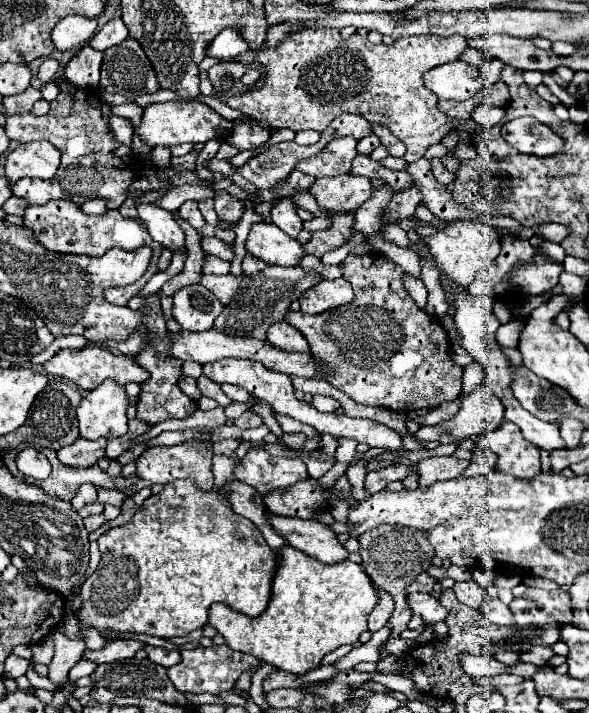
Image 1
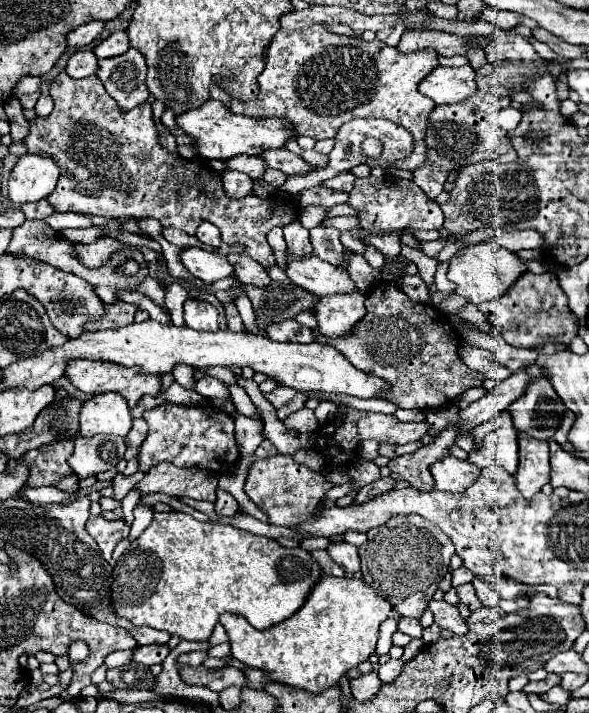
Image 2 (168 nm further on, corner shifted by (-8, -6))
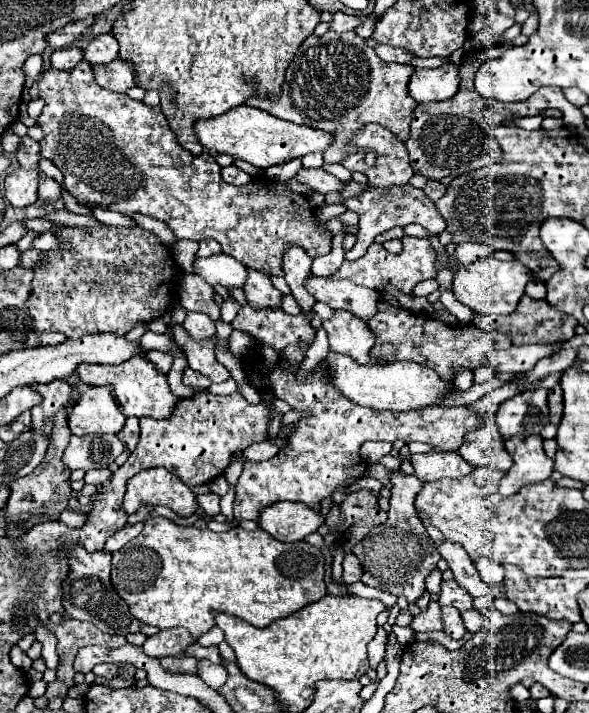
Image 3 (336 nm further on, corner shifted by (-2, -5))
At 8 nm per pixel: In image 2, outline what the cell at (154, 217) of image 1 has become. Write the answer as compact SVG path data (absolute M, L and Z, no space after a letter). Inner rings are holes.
M187 247L181 253L181 261L191 271L191 275L195 275L207 283L215 283L219 279L233 275L233 265L225 257L205 251L205 249Z

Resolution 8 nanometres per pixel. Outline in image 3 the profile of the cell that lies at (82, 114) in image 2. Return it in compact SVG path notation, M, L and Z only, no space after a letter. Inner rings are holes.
M85 60L67 72L49 68L41 74L37 86L39 96L45 102L45 108L37 118L37 126L45 134L45 138L39 142L41 156L51 160L63 172L63 188L79 204L87 204L91 208L101 206L103 210L125 216L145 214L157 218L165 222L179 240L215 238L225 254L269 276L283 274L281 258L287 244L307 248L311 258L323 256L331 250L331 232L315 224L315 208L307 204L305 196L291 192L285 182L275 182L269 178L253 178L247 186L225 184L219 174L219 164L207 152L193 156L177 142L161 112L161 106L147 106L131 100L127 94L103 90L95 84L91 64Z

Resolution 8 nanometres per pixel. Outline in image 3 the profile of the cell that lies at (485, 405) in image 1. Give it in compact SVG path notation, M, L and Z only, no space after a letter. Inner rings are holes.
M485 420L479 428L469 430L459 448L459 454L471 466L491 466L507 472L513 464L509 452L505 452L505 438L499 432L495 420Z

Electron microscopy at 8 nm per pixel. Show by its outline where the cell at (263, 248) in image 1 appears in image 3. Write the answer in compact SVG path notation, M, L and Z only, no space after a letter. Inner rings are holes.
M311 274L305 280L305 290L319 302L329 304L333 310L349 310L361 320L369 320L375 314L379 292L357 286L351 280L335 280L331 276Z

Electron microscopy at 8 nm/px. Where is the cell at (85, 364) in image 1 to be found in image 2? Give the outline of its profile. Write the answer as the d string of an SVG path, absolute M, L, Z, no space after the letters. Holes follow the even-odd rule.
M75 359L69 361L67 365L67 377L71 379L71 383L85 393L105 393L105 391L117 391L121 393L129 407L135 409L139 399L143 399L143 395L153 395L157 397L161 391L161 377L153 375L149 377L147 373L141 373L139 369L129 369L129 367L121 367L121 365L113 365L113 363L103 363L103 361L85 361L85 359Z

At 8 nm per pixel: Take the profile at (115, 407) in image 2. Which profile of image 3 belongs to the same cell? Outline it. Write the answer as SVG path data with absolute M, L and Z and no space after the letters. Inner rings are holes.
M107 386L85 390L69 414L69 430L75 436L117 434L123 424L125 416Z

